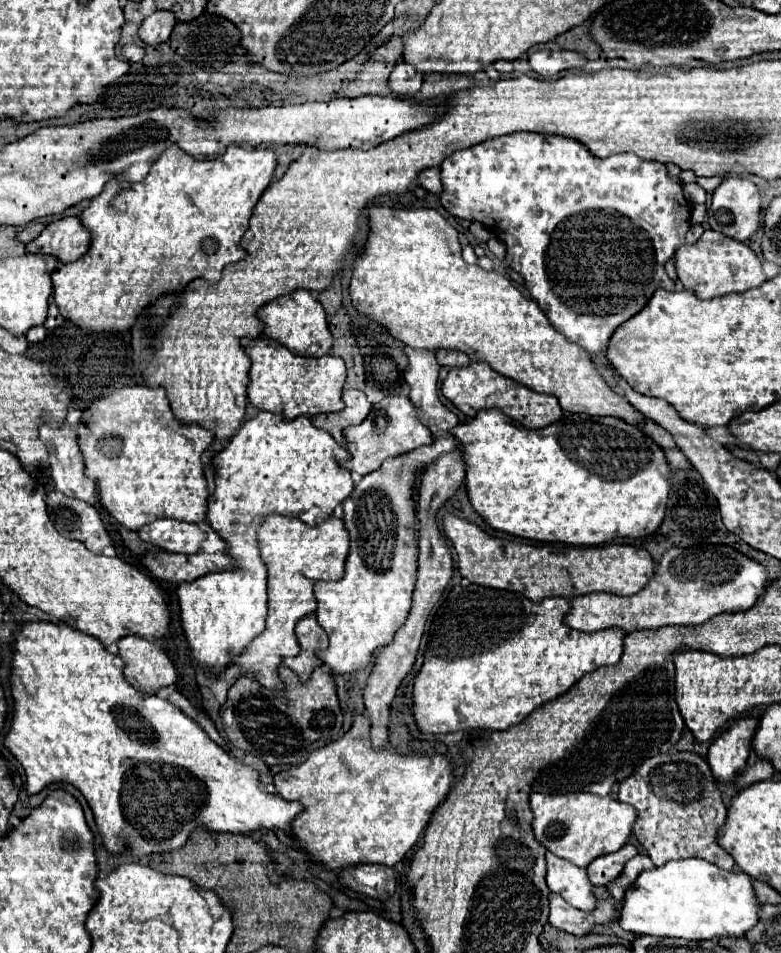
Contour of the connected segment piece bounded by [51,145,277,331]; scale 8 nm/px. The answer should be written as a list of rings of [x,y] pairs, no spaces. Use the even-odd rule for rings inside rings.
[[[171,145],[169,149],[165,149],[165,153],[151,165],[151,171],[149,175],[143,179],[143,181],[123,181],[123,179],[111,179],[103,191],[89,201],[89,207],[83,211],[83,217],[81,217],[81,223],[83,227],[89,231],[89,235],[93,237],[91,239],[91,245],[89,245],[89,251],[79,257],[77,261],[73,263],[65,263],[65,265],[59,265],[55,271],[53,271],[53,299],[55,299],[55,305],[59,307],[59,313],[77,323],[79,327],[85,327],[89,331],[125,331],[129,329],[133,323],[135,323],[135,317],[141,313],[143,307],[147,307],[151,301],[155,301],[161,293],[167,293],[167,291],[177,291],[177,289],[183,289],[189,281],[197,279],[197,277],[203,277],[211,283],[219,281],[219,275],[223,271],[225,265],[229,263],[237,263],[239,259],[247,257],[247,251],[241,249],[241,237],[243,233],[247,231],[249,227],[249,217],[253,215],[253,209],[259,201],[259,197],[263,195],[263,191],[269,187],[271,179],[273,179],[273,173],[275,173],[275,167],[277,167],[277,153],[273,149],[265,149],[265,147],[241,147],[241,145],[229,145],[227,151],[219,157],[213,157],[213,159],[193,159],[189,153],[183,153],[183,149],[179,149],[177,145]]]

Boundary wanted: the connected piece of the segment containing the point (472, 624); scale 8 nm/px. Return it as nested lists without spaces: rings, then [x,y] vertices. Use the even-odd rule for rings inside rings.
[[[457,585],[457,587],[453,587],[433,617],[431,631],[429,631],[429,645],[427,645],[427,653],[425,653],[425,663],[423,663],[423,667],[415,679],[415,685],[413,685],[413,711],[415,711],[415,721],[417,721],[419,729],[423,733],[453,733],[453,731],[461,731],[461,729],[469,729],[469,727],[503,731],[503,729],[509,729],[509,727],[525,721],[535,709],[543,707],[545,703],[553,701],[555,697],[567,693],[583,675],[589,675],[603,665],[615,665],[623,653],[625,633],[621,629],[607,629],[607,631],[597,631],[597,633],[573,631],[563,621],[565,615],[569,613],[569,609],[571,609],[571,601],[565,597],[551,597],[551,599],[543,599],[541,603],[535,603],[535,601],[527,599],[525,595],[489,589],[489,587],[481,587],[481,585],[467,585],[467,587]]]

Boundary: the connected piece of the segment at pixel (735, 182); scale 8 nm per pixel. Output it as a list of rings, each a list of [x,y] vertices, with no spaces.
[[[727,177],[713,193],[709,207],[709,227],[731,239],[747,241],[761,227],[761,195],[755,183],[743,177]]]

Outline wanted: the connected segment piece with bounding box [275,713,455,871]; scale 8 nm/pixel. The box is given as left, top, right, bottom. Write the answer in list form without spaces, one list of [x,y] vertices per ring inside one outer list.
[[[353,713],[353,725],[341,739],[315,749],[305,763],[291,767],[287,773],[275,775],[277,793],[287,801],[299,801],[305,807],[293,821],[293,835],[299,845],[313,861],[333,871],[351,863],[381,863],[387,867],[399,863],[421,837],[431,813],[443,803],[453,781],[455,767],[445,755],[401,755],[387,747],[375,749],[369,739],[369,721],[361,713]]]

